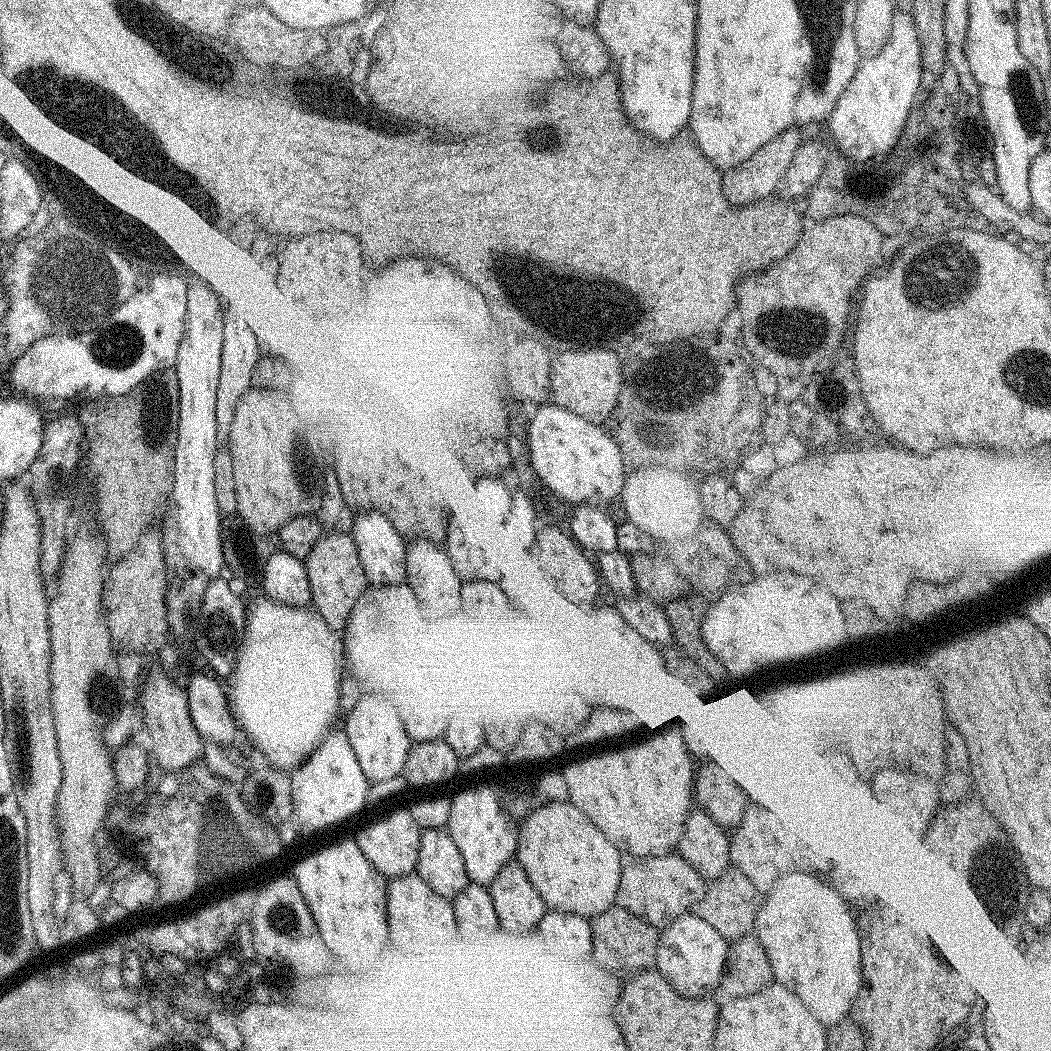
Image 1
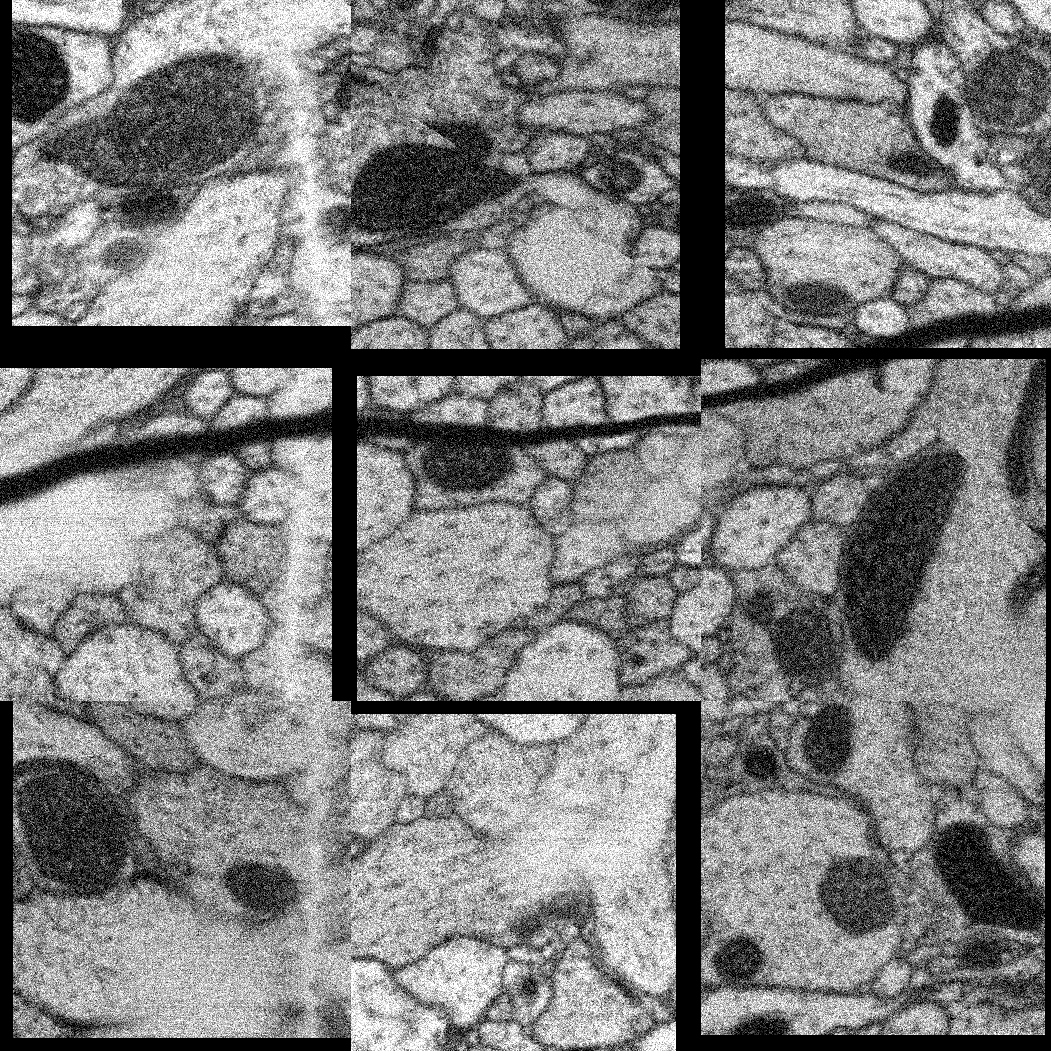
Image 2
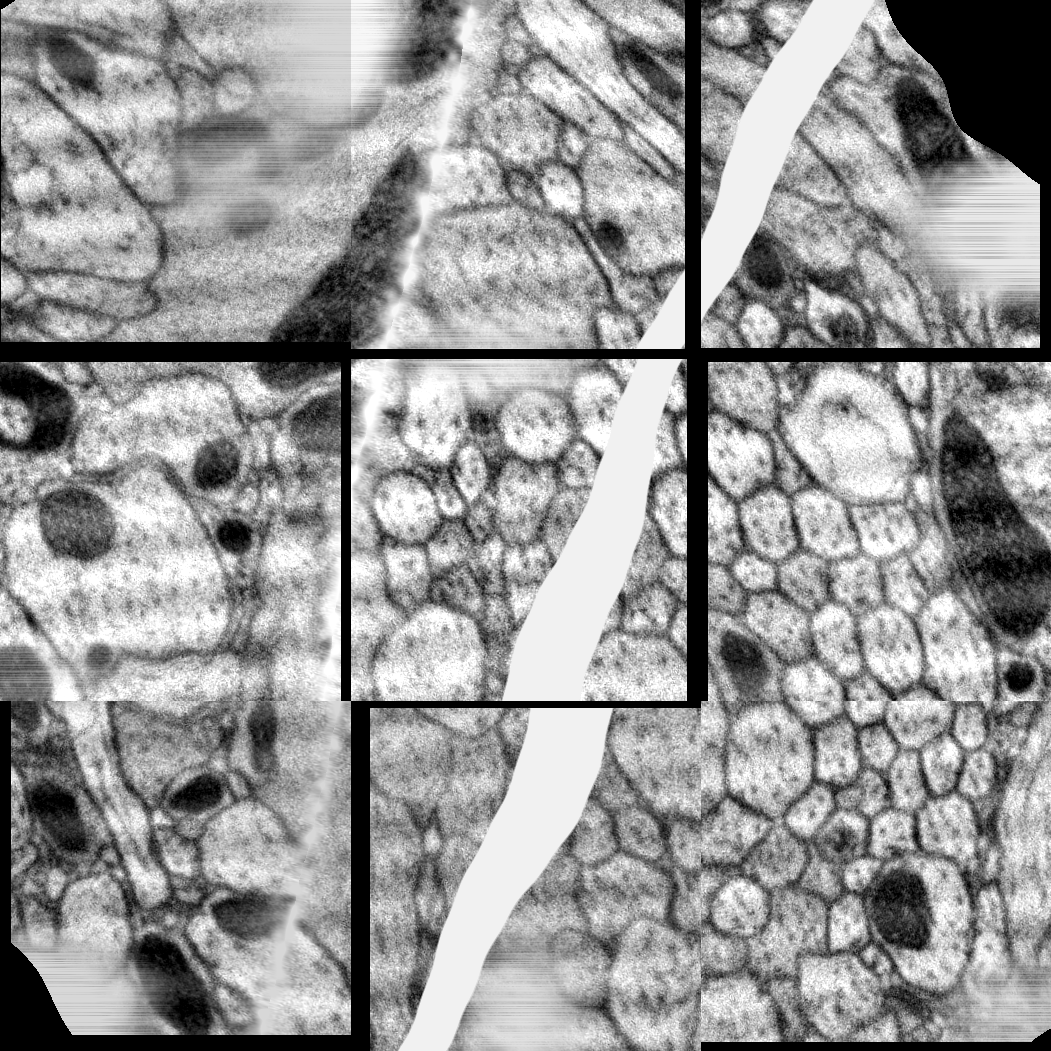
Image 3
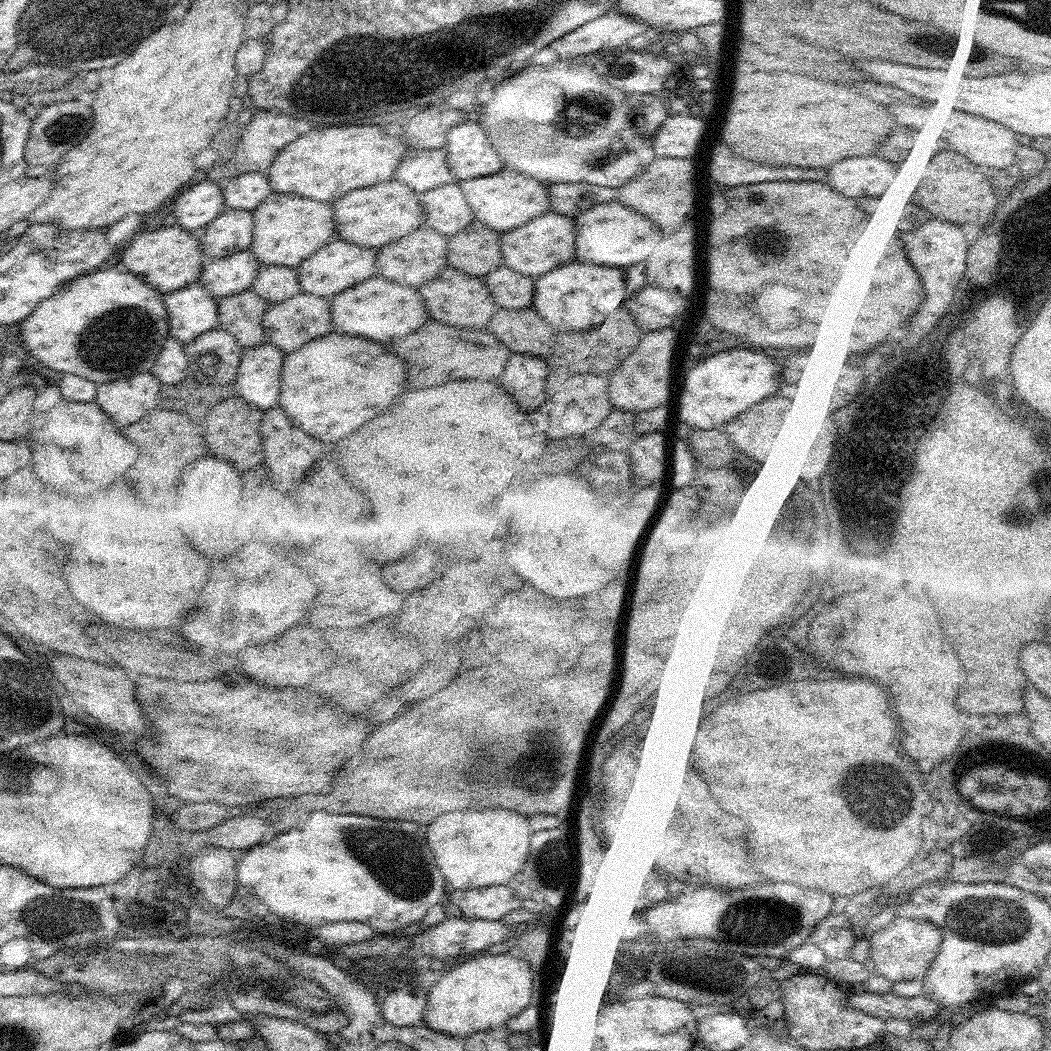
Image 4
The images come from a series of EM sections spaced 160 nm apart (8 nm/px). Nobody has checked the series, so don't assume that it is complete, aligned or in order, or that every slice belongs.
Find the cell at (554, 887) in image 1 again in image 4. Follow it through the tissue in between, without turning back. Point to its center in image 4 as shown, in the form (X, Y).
(332, 385)

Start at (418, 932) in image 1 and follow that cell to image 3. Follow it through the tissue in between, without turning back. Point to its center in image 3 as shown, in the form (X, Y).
(918, 710)

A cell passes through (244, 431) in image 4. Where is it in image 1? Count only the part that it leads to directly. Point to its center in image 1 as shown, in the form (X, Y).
(621, 942)

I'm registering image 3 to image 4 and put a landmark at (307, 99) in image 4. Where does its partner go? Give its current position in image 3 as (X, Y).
(1018, 633)

